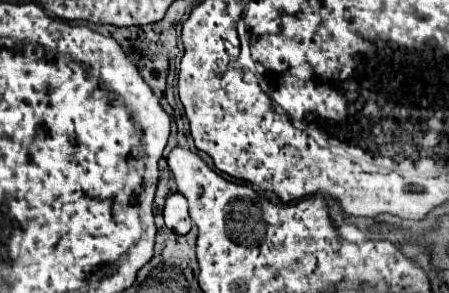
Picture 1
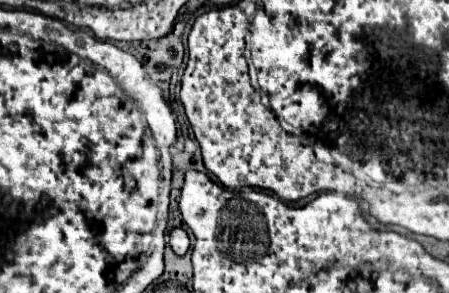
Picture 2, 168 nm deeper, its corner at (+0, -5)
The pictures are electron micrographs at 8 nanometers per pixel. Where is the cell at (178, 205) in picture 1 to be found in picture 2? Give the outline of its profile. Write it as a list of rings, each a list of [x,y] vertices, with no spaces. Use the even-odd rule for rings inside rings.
[[[174,228],[170,232],[170,248],[174,250],[174,254],[184,256],[188,252],[188,246],[190,246],[190,240],[188,240],[184,228]]]

